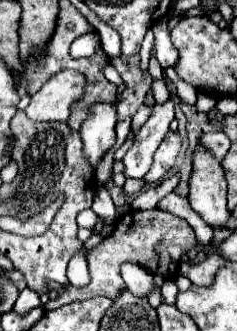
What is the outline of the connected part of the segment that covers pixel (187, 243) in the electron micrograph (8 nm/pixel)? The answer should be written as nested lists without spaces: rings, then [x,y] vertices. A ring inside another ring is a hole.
[[[132,209],[116,221],[112,235],[104,237],[94,249],[88,251],[90,283],[84,287],[76,287],[76,289],[74,289],[74,285],[66,285],[64,293],[60,293],[56,299],[50,299],[42,307],[46,311],[52,311],[52,309],[58,309],[58,307],[74,303],[74,301],[92,299],[96,295],[104,295],[104,297],[114,299],[120,293],[120,289],[124,287],[122,277],[120,277],[120,269],[118,269],[124,261],[138,263],[148,273],[170,279],[176,275],[182,253],[190,251],[192,247],[196,247],[196,237],[194,237],[192,227],[184,219],[178,219],[178,217],[174,217],[166,211],[160,211],[160,209],[150,209],[150,211],[134,211]]]

